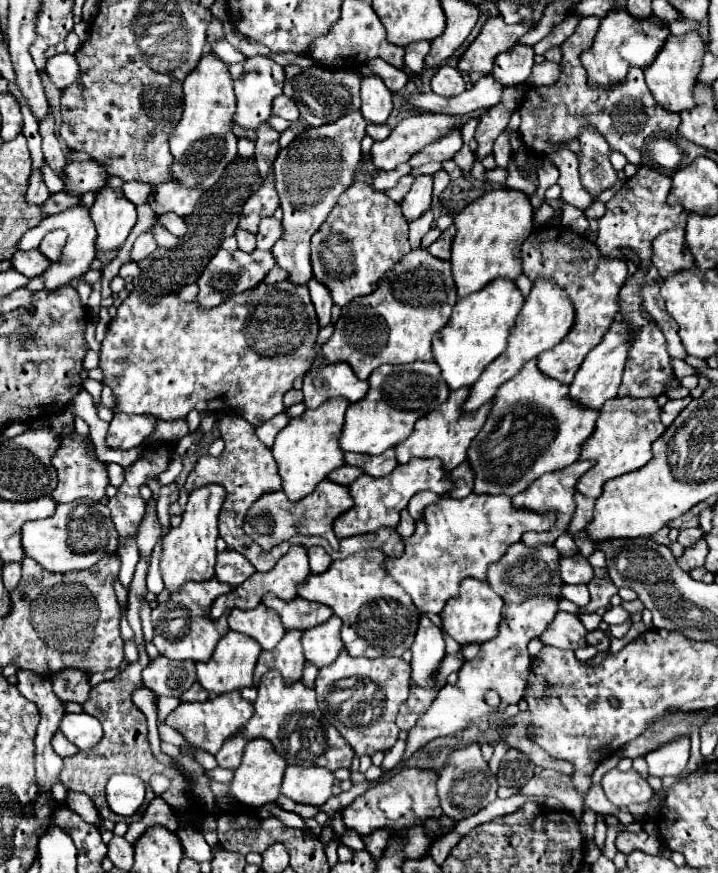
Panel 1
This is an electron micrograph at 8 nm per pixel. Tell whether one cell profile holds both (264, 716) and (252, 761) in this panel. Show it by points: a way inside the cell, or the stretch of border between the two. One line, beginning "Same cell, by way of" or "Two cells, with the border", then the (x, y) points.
Two cells, with the border (233, 771), (237, 770), (241, 765), (245, 746), (251, 740), (260, 737), (269, 740), (274, 749), (288, 762), (288, 765)

